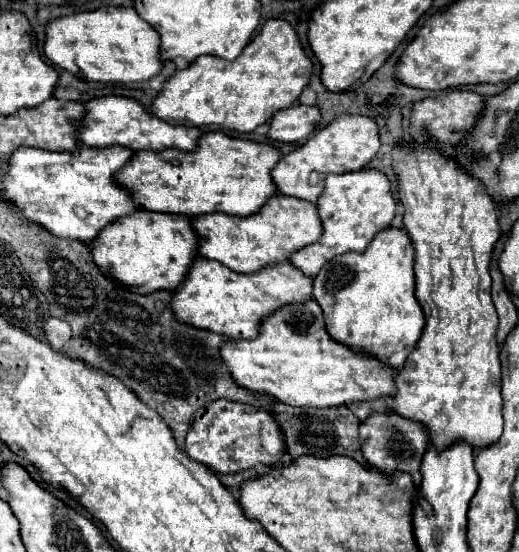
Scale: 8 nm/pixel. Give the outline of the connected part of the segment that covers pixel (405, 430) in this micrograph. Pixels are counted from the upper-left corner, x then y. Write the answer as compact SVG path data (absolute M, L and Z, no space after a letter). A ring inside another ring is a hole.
M394 412L372 414L364 424L360 424L360 438L362 438L362 454L364 458L376 466L382 474L392 476L394 472L408 472L418 486L422 482L420 462L428 446L428 432L424 432L422 424L412 420L404 420Z

